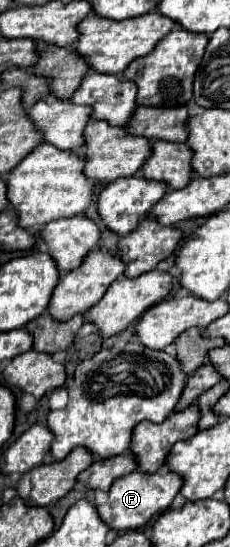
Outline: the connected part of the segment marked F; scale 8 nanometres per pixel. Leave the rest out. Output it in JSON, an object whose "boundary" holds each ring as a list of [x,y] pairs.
{"boundary":[[[135,470],[123,478],[117,478],[109,490],[109,500],[97,508],[103,522],[109,524],[109,528],[137,530],[145,526],[151,520],[151,516],[163,514],[179,494],[181,486],[183,486],[183,478],[177,472],[159,470],[155,474],[147,474],[147,472]]]}

